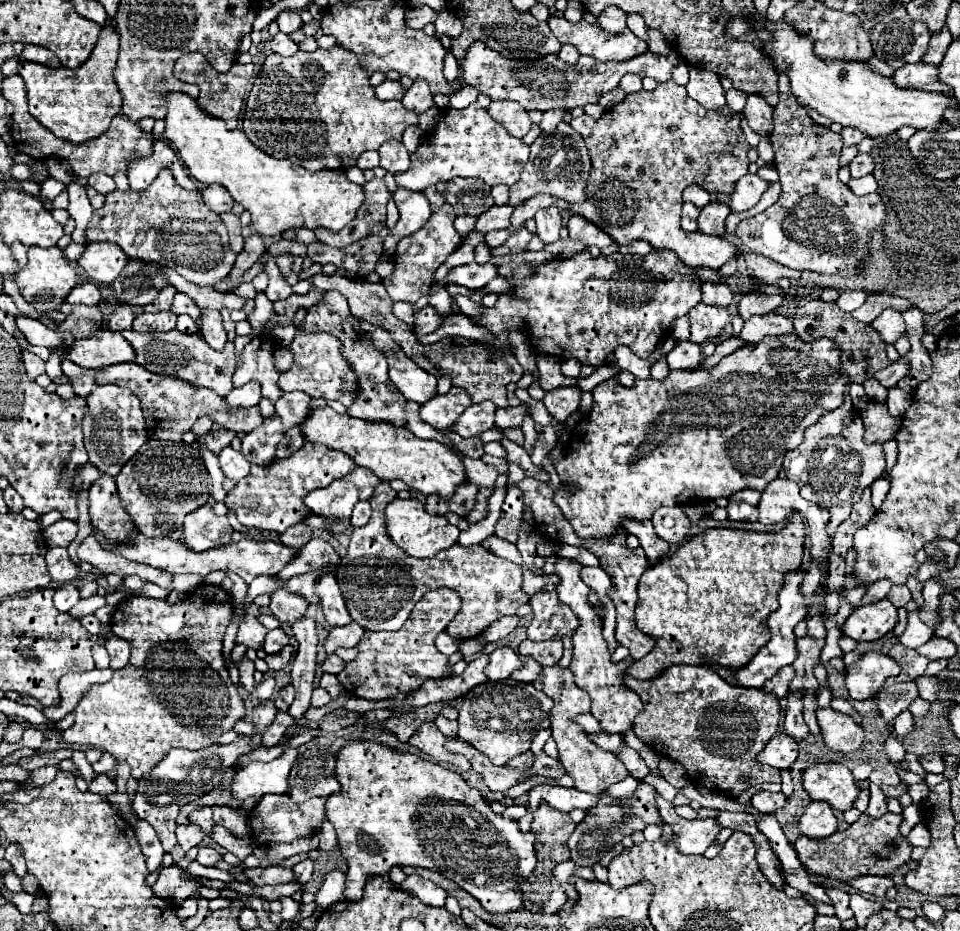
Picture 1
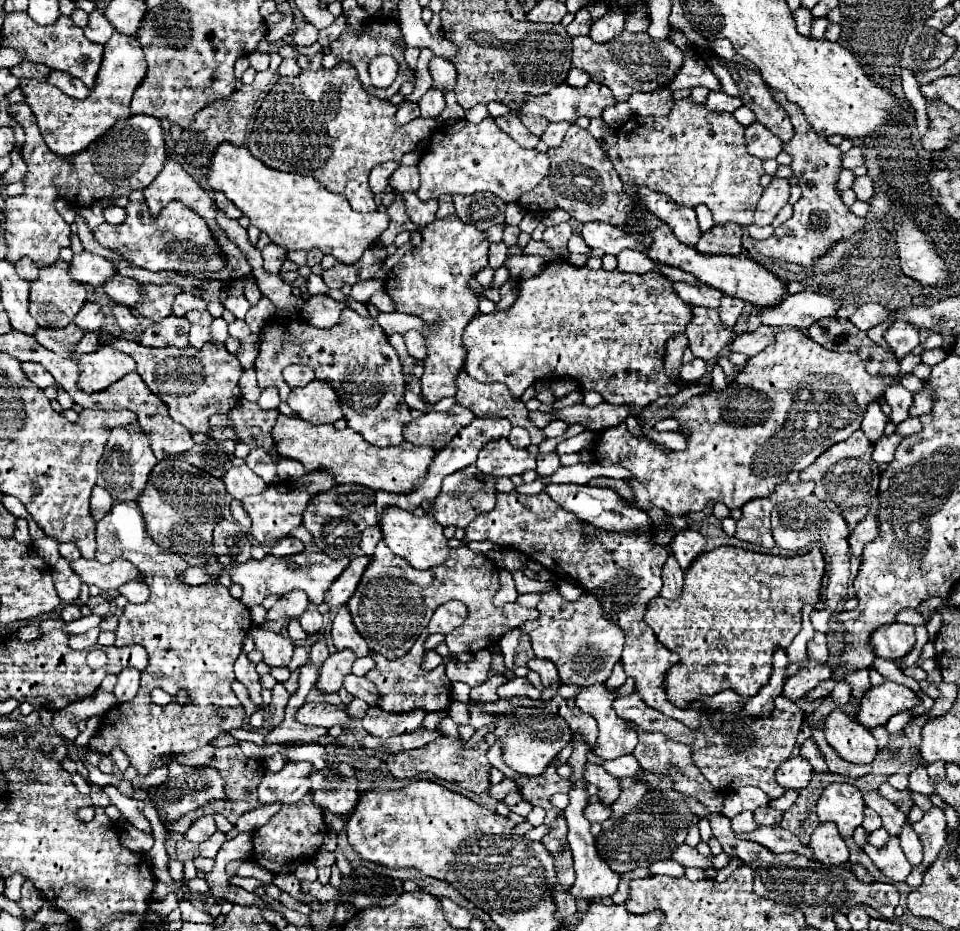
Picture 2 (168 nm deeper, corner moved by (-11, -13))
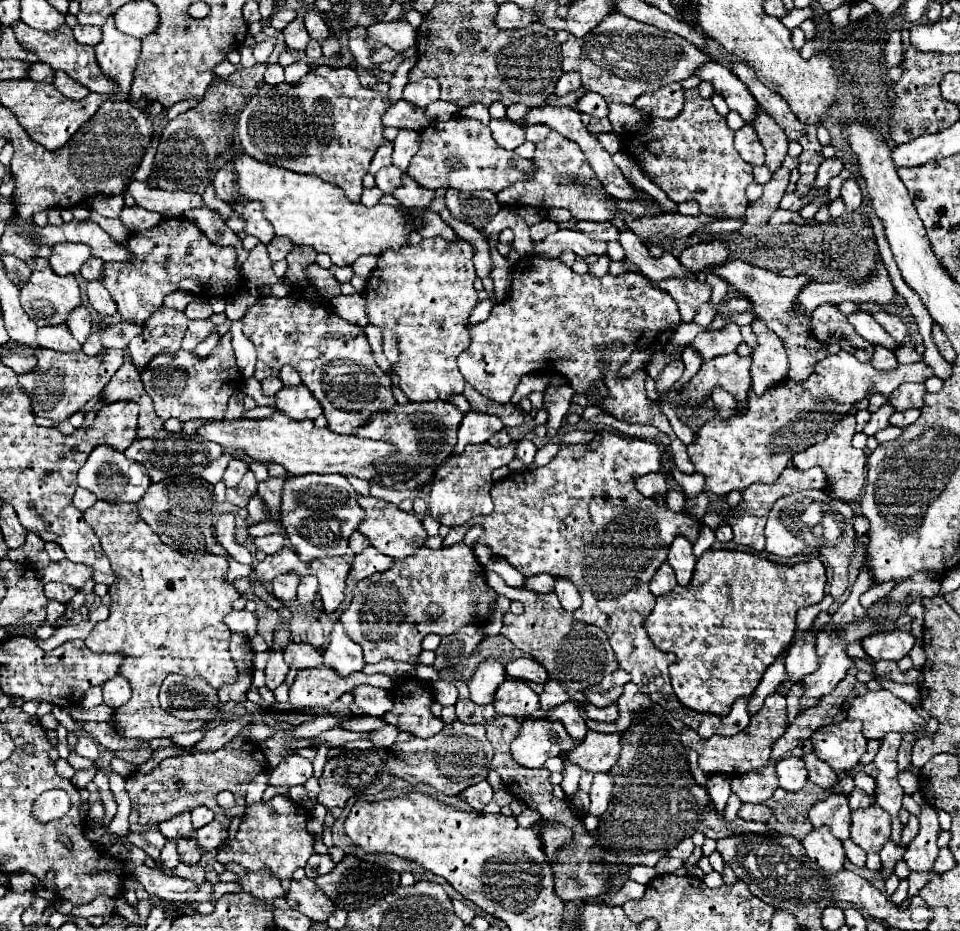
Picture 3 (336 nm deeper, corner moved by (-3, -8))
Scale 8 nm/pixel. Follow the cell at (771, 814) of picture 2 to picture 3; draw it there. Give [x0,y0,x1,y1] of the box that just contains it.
[739,804,771,822]

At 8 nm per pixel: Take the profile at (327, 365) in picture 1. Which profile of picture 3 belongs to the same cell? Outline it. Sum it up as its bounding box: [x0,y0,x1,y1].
[275,384,323,420]

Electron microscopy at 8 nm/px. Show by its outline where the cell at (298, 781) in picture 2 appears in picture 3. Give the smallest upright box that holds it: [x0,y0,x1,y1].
[269,754,313,788]

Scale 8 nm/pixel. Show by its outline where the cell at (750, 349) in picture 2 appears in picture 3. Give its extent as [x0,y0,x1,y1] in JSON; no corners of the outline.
[691,324,741,360]

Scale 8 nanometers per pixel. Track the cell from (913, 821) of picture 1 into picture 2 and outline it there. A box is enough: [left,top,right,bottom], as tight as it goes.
[865,837,911,881]

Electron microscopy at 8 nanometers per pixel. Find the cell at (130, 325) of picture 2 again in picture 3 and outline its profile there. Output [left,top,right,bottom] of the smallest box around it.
[87,282,117,316]

